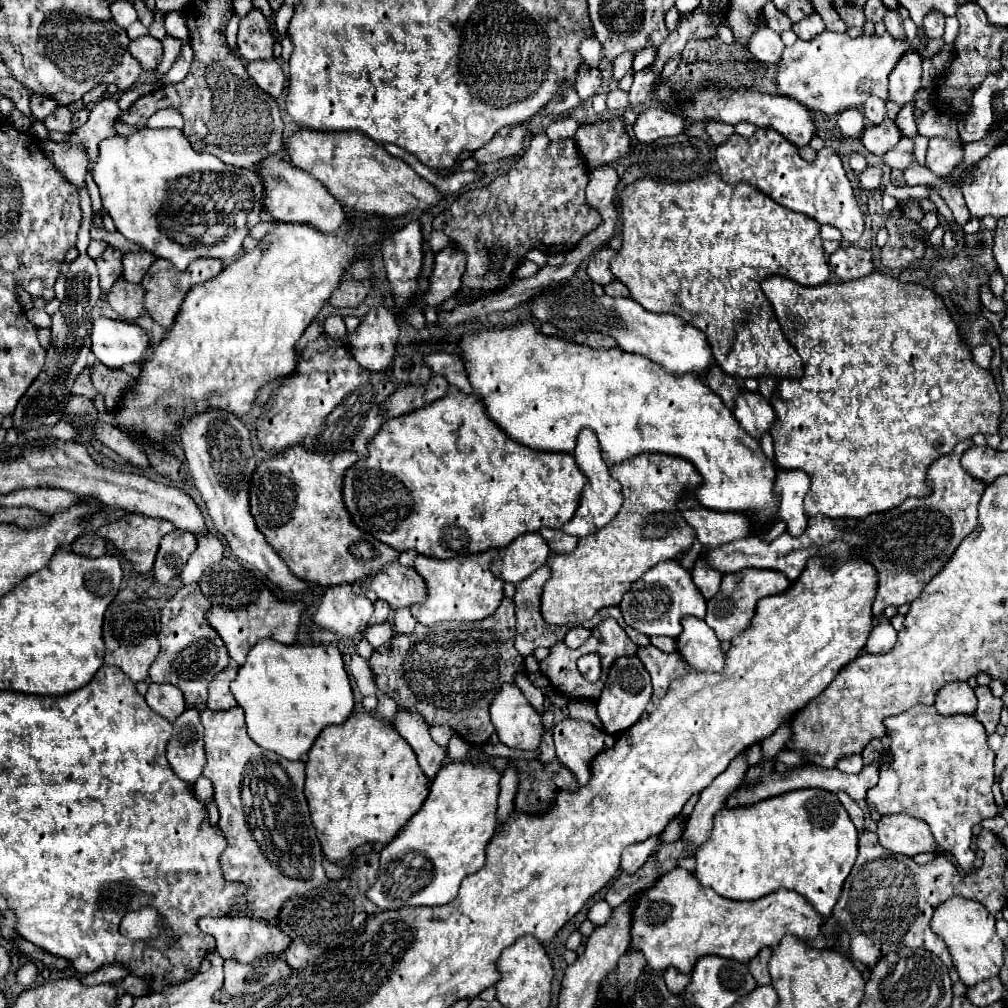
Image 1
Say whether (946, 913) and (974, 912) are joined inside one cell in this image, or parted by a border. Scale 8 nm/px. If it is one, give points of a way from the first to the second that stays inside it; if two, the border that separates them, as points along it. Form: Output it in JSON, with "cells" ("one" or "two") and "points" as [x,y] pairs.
{"cells":"one","points":[[961,913]]}

